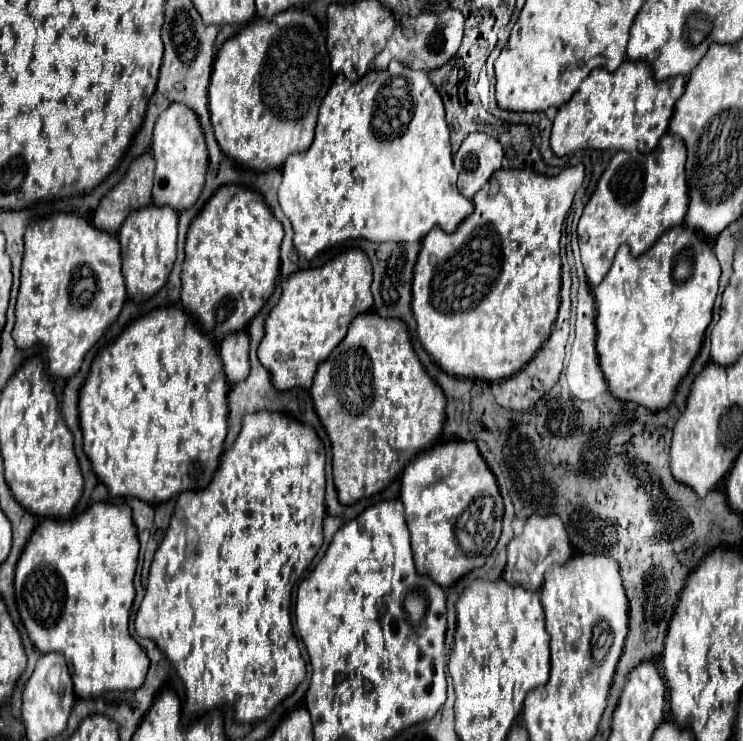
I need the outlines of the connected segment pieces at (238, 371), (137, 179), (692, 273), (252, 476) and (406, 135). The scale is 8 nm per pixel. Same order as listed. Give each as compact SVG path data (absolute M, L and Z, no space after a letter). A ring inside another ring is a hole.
M236 331L224 337L220 345L220 359L224 363L224 373L230 383L238 383L250 373L250 357L248 357L250 341L246 331Z
M150 153L132 161L124 179L100 201L92 225L104 233L116 235L130 211L148 207L152 203L154 159Z
M674 227L666 231L640 257L632 257L628 247L620 247L608 275L594 289L598 309L596 349L600 355L600 367L608 381L608 389L616 399L634 401L650 411L666 409L672 403L678 383L688 373L702 347L704 331L712 319L718 279L720 265L710 243L686 227Z
M260 413L260 415L246 415L242 431L238 439L234 441L232 449L222 455L222 463L212 479L212 483L202 489L202 491L188 491L178 497L170 529L166 531L156 555L154 563L150 567L150 577L148 577L148 587L146 595L140 603L140 609L136 613L136 633L142 637L152 639L166 659L176 667L180 679L184 681L186 689L186 703L184 703L184 721L196 719L198 713L210 711L212 707L220 703L228 703L236 711L236 721L238 723L252 723L252 721L262 721L266 719L274 707L292 695L300 681L306 677L306 663L300 655L298 641L292 635L292 621L290 621L290 605L292 605L292 589L302 577L302 573L308 569L312 563L314 555L322 547L322 523L326 517L326 505L324 505L324 483L326 483L326 461L324 461L324 447L322 441L318 439L316 431L300 423L288 415L282 413Z
M392 59L388 69L384 71L376 71L376 69L370 69L362 79L358 79L356 83L350 83L346 79L338 79L328 95L324 97L322 105L320 105L320 115L318 115L318 125L316 125L316 137L314 137L314 143L310 145L308 151L304 153L296 153L296 155L290 155L282 167L282 173L284 173L284 179L280 183L280 189L278 189L278 201L280 201L280 207L282 211L288 215L288 219L292 221L292 229L294 229L294 245L298 249L300 255L304 255L306 259L312 259L316 257L320 251L336 245L336 243L342 243L346 239L368 239L368 241L374 241L374 243L386 243L386 241L420 241L434 225L440 225L444 231L452 233L456 231L456 227L474 211L474 203L470 199L466 199L464 195L460 195L458 187L456 187L456 169L454 169L454 163L452 163L452 151L450 151L450 129L446 125L446 113L444 113L444 103L442 103L442 97L438 95L436 87L430 83L426 71L416 71L416 69L410 69L406 65L402 65L400 61ZM406 111L412 111L410 115L410 121L408 121L408 127L406 127Z

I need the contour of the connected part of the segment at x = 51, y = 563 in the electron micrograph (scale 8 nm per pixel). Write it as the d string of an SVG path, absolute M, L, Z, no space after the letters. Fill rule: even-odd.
M94 503L72 521L44 519L28 541L16 567L16 603L28 629L28 637L40 653L62 653L72 667L74 693L78 699L98 697L106 691L138 689L148 673L150 659L130 637L130 607L136 597L134 575L138 567L138 533L128 505Z

